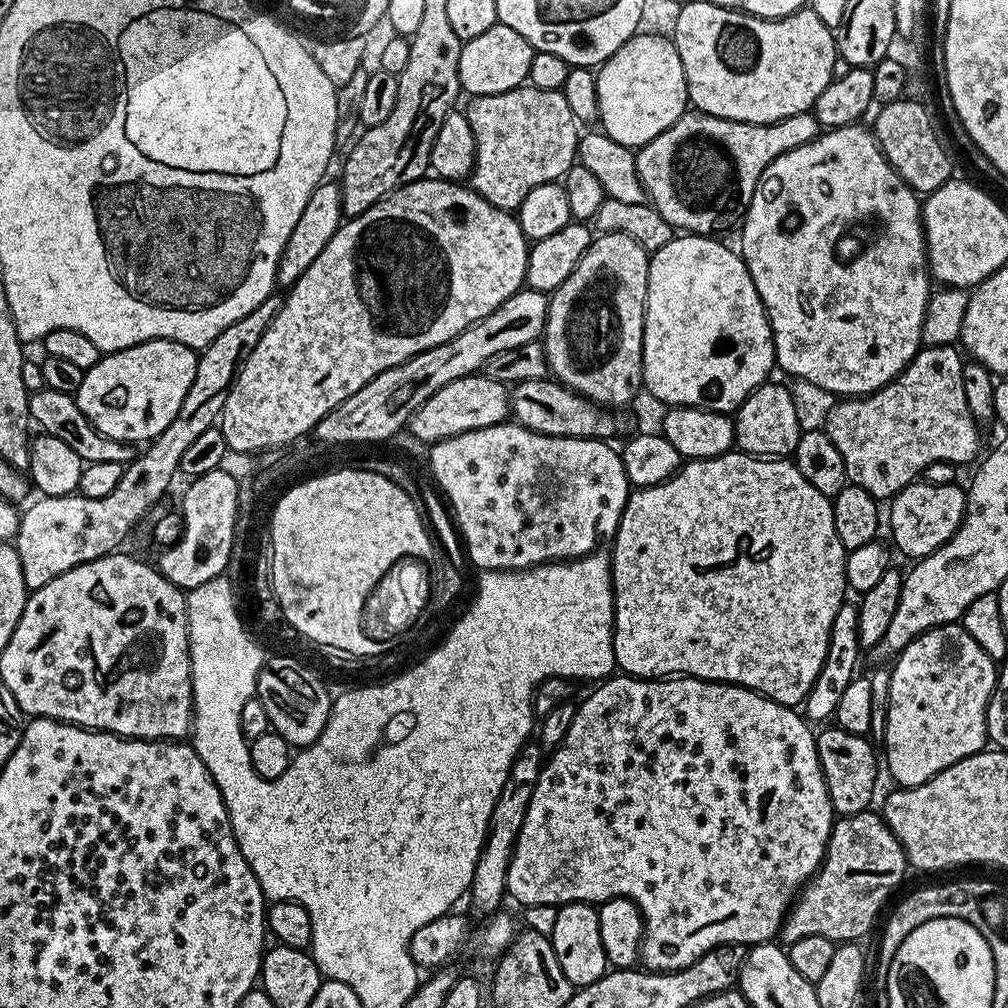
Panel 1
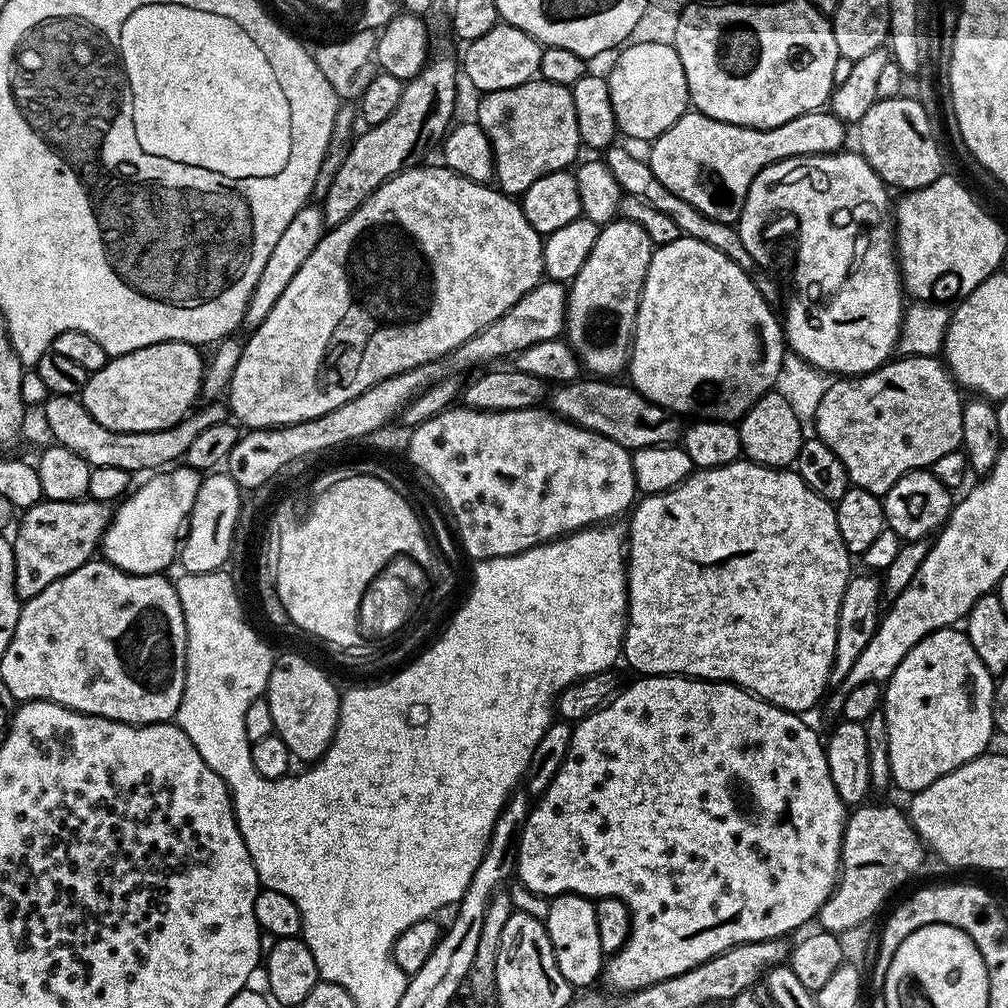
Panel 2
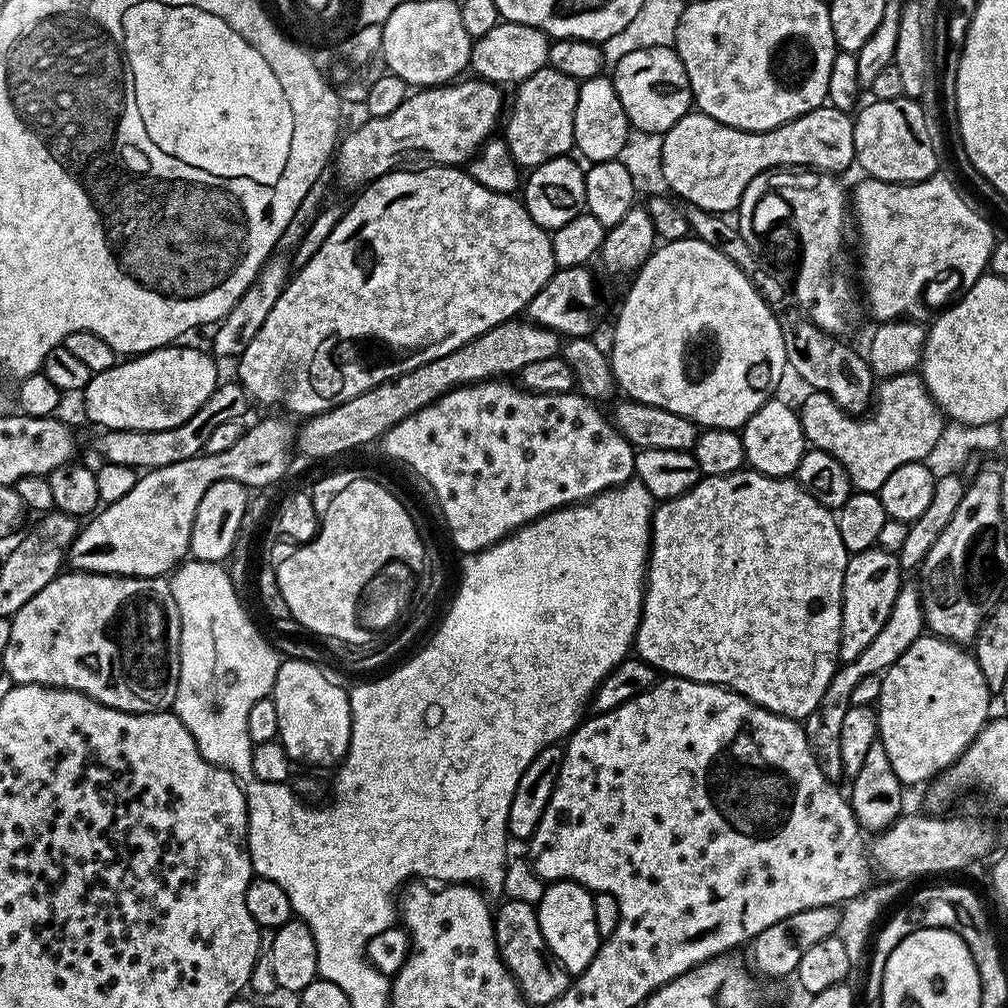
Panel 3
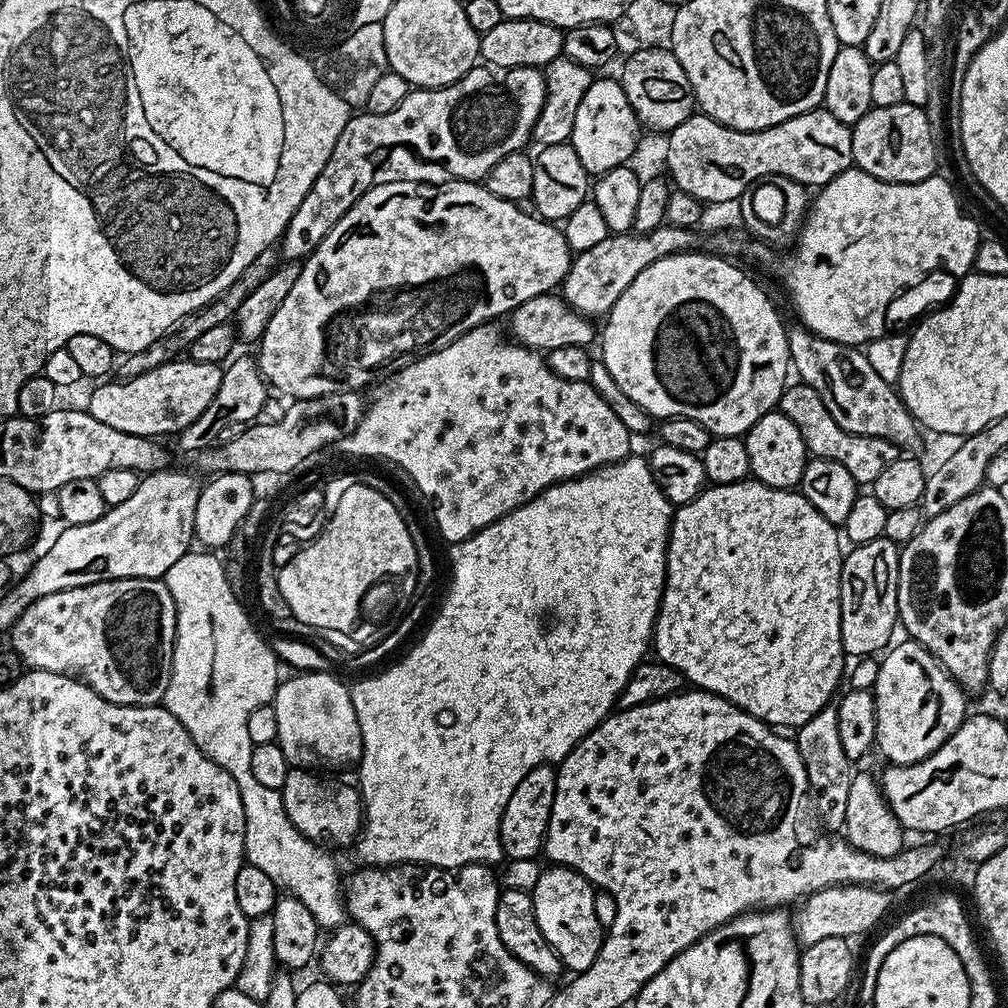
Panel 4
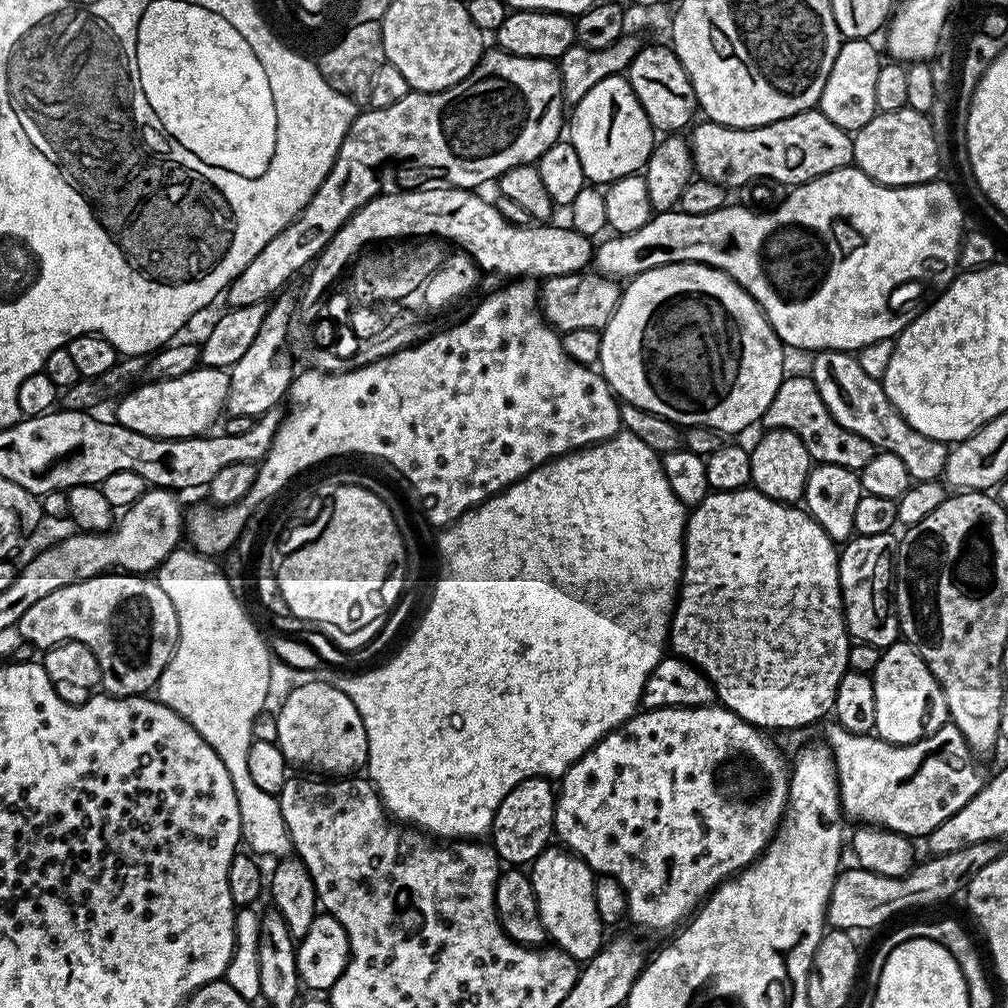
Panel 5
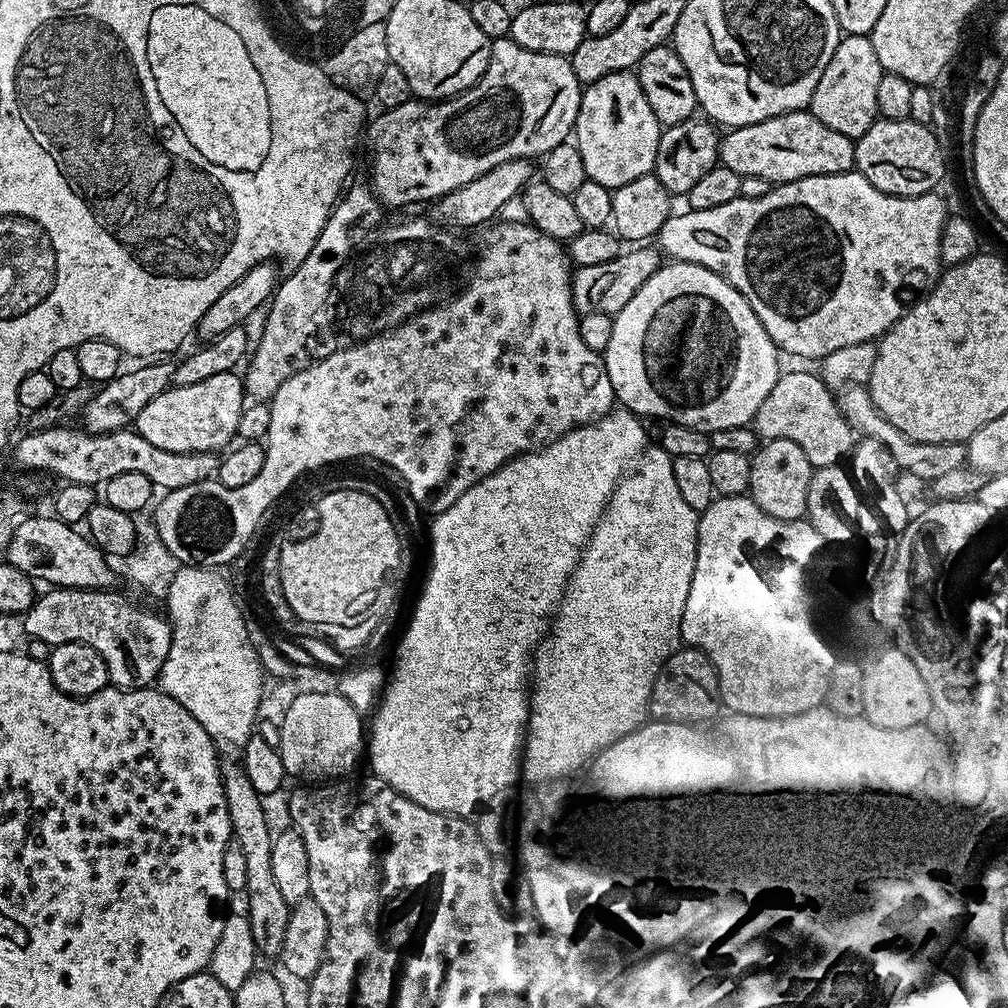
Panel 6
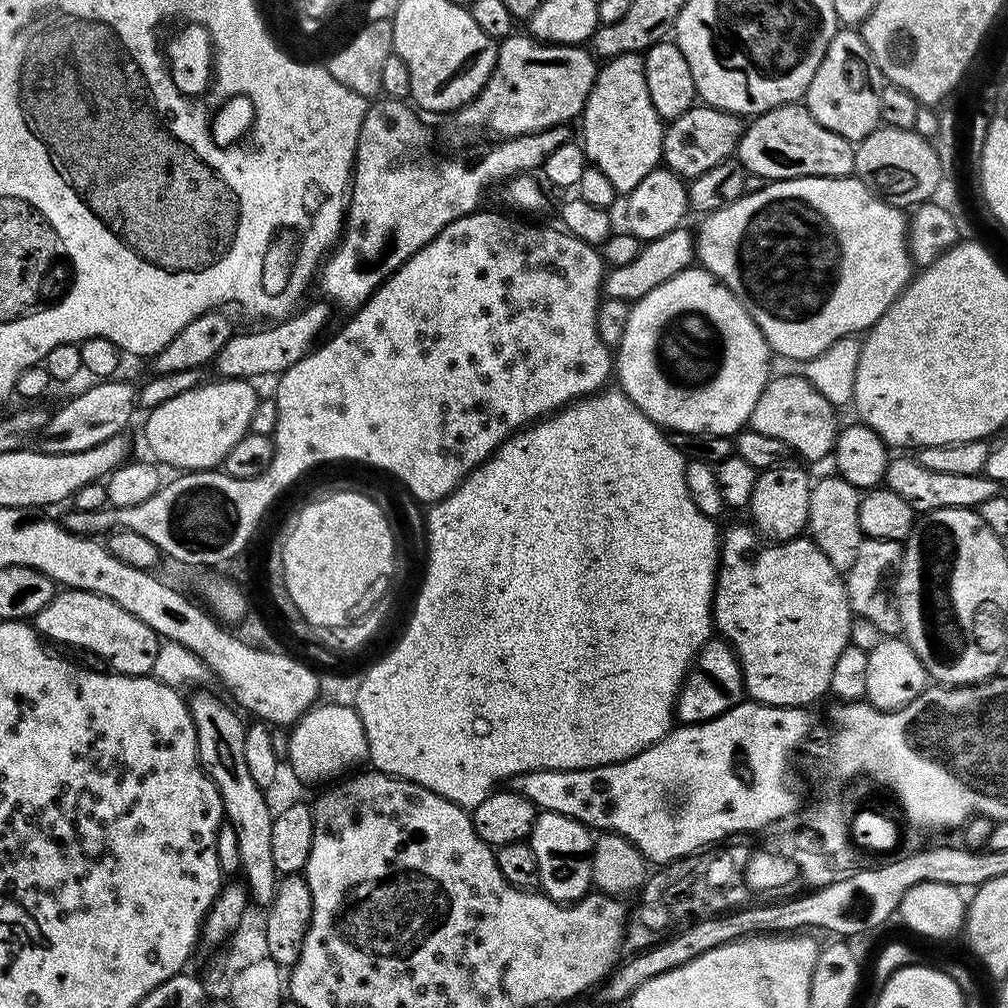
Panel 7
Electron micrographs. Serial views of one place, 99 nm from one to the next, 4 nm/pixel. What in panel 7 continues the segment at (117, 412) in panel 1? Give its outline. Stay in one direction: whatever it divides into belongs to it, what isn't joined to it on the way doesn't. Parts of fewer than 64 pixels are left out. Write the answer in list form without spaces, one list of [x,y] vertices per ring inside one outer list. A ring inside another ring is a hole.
[[[216,378],[214,380],[213,384],[204,382],[186,390],[186,394],[178,394],[178,398],[170,398],[170,402],[162,402],[147,413],[148,421],[144,424],[144,440],[161,465],[169,464],[172,468],[180,468],[176,470],[190,472],[219,469],[223,465],[226,454],[230,454],[234,442],[238,442],[238,438],[242,438],[249,432],[258,401],[255,388],[257,385],[247,379]]]

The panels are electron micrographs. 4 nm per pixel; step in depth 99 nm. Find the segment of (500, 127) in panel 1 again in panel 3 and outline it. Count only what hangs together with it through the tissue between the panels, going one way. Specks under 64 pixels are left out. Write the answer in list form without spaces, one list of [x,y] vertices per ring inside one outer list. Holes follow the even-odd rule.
[[[547,66],[530,74],[515,89],[508,121],[502,124],[502,139],[508,143],[510,154],[521,169],[537,168],[542,162],[550,162],[550,158],[567,156],[573,151],[574,110],[578,106],[579,89],[580,84],[574,78]]]

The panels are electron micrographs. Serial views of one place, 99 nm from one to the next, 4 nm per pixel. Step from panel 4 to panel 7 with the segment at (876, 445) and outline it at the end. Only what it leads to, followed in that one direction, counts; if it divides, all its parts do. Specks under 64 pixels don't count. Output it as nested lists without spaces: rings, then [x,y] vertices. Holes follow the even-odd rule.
[[[802,374],[796,376],[776,376],[769,379],[768,385],[758,394],[754,410],[750,414],[747,427],[758,434],[778,438],[793,453],[797,452],[804,460],[824,460],[833,455],[836,446],[837,409],[832,407]]]

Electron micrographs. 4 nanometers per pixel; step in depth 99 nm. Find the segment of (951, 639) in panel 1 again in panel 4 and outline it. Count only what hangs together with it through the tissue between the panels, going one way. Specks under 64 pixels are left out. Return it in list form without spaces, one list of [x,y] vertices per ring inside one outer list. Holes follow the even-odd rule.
[[[904,638],[901,644],[893,643],[883,653],[874,695],[876,697],[875,747],[878,752],[880,748],[889,765],[922,762],[927,756],[934,754],[934,750],[938,750],[938,746],[942,746],[946,738],[953,736],[959,730],[961,722],[966,719],[964,689],[917,640],[911,638]]]

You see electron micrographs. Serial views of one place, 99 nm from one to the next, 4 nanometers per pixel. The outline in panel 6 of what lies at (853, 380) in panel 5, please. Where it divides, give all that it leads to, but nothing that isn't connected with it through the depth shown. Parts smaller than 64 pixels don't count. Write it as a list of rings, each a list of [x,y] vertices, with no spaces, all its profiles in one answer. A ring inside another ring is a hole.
[[[854,384],[843,389],[839,393],[838,403],[841,414],[844,415],[852,429],[861,437],[869,436],[882,442],[882,446],[886,446],[886,450],[890,450],[890,454],[894,454],[894,462],[901,473],[909,472],[916,480],[931,482],[934,478],[942,478],[948,472],[965,467],[968,458],[967,443],[918,442],[914,438],[902,434],[902,430],[898,430],[894,426],[894,422],[887,420],[878,410],[878,406],[874,406],[865,385]]]

